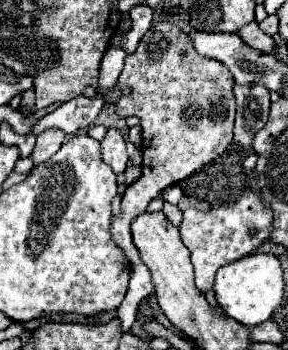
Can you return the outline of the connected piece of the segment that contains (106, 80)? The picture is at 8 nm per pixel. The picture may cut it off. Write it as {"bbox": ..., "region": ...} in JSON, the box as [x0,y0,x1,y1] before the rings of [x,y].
{"bbox":[99,46,127,90],"region":[[[111,46],[105,52],[105,56],[101,60],[101,76],[99,76],[101,90],[109,90],[117,82],[119,72],[123,70],[125,56],[127,56],[127,52],[121,46]]]}

